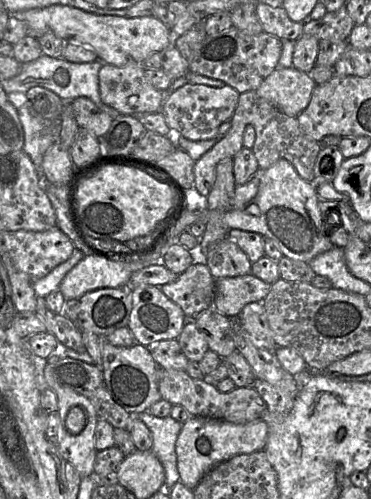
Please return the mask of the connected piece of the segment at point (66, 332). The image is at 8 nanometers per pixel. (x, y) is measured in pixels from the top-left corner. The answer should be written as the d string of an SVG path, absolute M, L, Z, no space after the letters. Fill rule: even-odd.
M37 297L36 314L43 321L48 333L55 336L60 347L85 352L81 330L71 320L53 313L46 305L45 298Z

